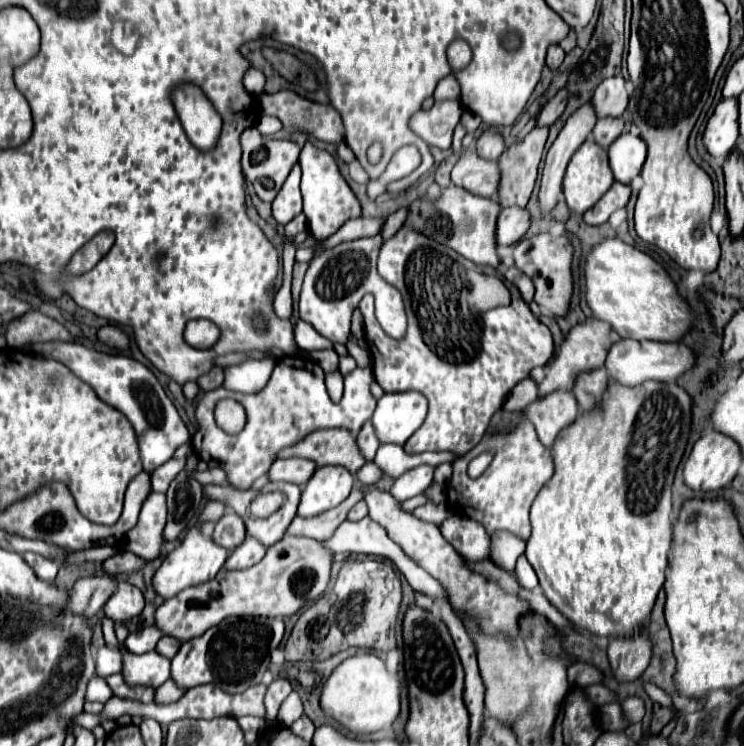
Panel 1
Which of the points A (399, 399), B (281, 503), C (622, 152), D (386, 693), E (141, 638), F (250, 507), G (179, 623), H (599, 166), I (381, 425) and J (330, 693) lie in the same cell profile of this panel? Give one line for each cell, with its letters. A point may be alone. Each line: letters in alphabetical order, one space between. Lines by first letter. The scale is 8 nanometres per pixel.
A I
B F
C
D J
E
G
H

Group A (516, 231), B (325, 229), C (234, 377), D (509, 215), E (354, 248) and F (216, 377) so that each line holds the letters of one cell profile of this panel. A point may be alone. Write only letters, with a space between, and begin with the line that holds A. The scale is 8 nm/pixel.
A D
B
C
E
F

